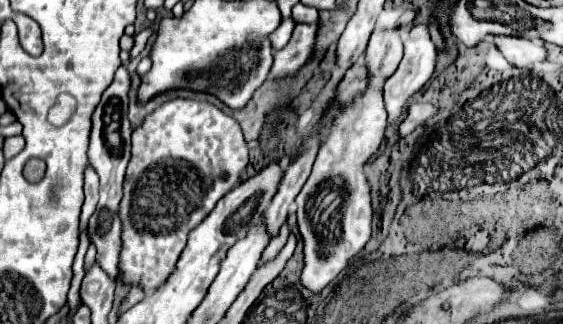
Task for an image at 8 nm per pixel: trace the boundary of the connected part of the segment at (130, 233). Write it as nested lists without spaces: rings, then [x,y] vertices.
[[[178,98],[166,102],[154,114],[150,114],[144,124],[132,132],[132,158],[128,162],[124,198],[120,204],[120,218],[124,228],[120,272],[124,282],[132,286],[140,284],[146,292],[152,292],[164,284],[164,280],[168,280],[172,274],[180,252],[184,250],[188,232],[196,228],[196,224],[208,216],[216,202],[236,186],[246,164],[248,148],[238,122],[214,104]]]

